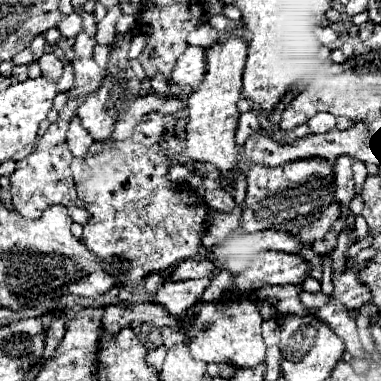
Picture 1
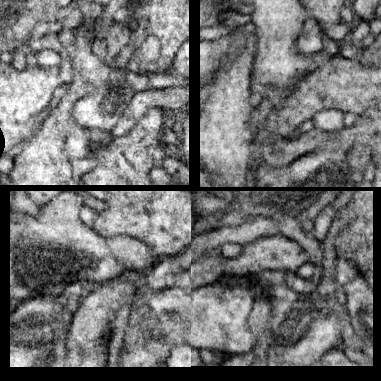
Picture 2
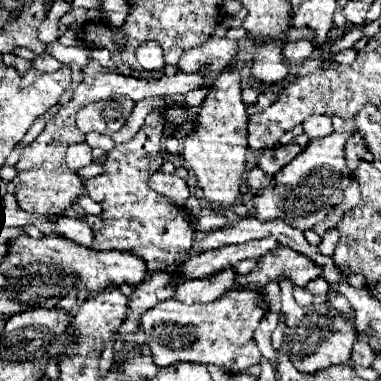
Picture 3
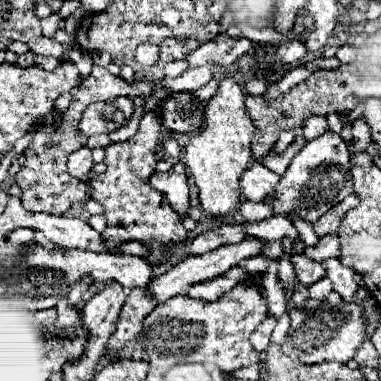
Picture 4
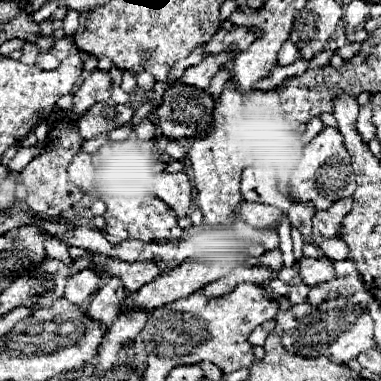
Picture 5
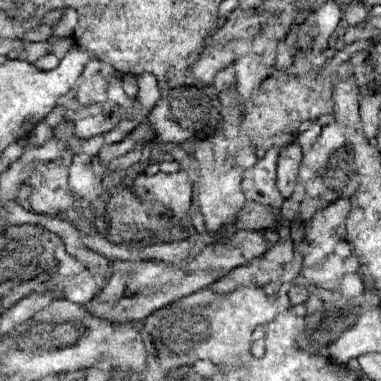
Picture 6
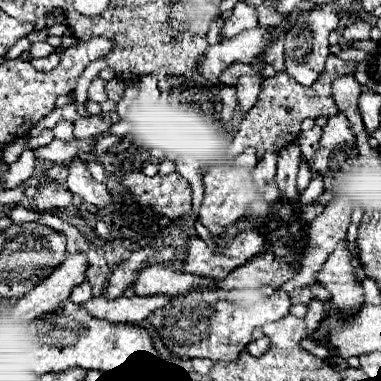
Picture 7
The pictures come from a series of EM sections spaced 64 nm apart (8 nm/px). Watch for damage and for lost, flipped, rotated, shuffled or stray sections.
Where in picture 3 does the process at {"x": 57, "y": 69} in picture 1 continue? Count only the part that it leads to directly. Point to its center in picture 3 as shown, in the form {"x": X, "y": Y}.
{"x": 45, "y": 64}

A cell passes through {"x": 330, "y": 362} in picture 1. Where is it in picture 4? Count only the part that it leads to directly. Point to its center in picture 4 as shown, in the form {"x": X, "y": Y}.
{"x": 328, "y": 333}

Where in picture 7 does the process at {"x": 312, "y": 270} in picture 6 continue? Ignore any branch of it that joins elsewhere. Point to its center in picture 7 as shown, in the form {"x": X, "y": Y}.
{"x": 337, "y": 275}

